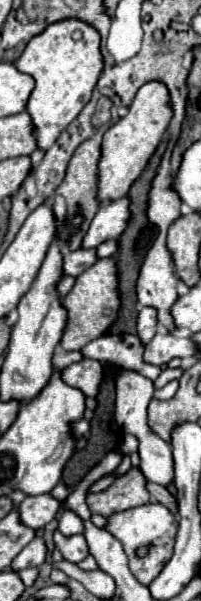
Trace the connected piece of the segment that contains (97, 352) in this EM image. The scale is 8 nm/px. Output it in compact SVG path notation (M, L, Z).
M102 335L94 341L90 341L82 355L88 359L120 365L126 369L136 369L148 379L156 379L161 373L161 368L154 365L146 365L142 361L144 343L138 335Z

